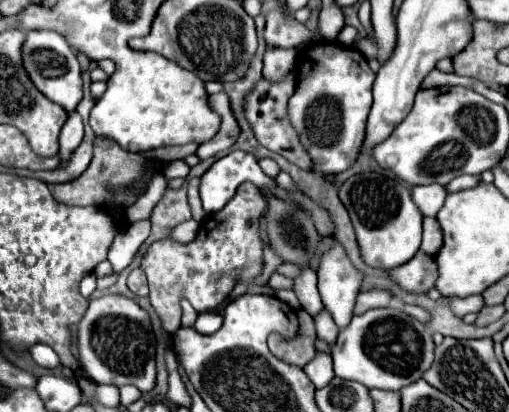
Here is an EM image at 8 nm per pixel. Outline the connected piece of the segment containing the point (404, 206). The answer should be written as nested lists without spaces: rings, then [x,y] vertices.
[[[376,172],[356,174],[340,186],[338,196],[350,214],[360,256],[366,266],[386,270],[396,268],[406,264],[418,252],[422,240],[422,214],[412,202],[410,190],[396,178]]]

